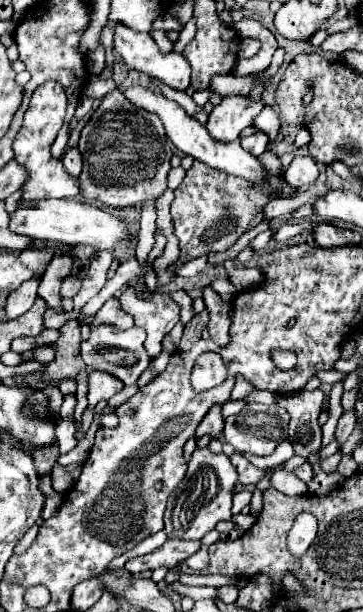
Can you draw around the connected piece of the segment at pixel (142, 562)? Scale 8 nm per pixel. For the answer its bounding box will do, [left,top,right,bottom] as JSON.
[125,541,202,575]

